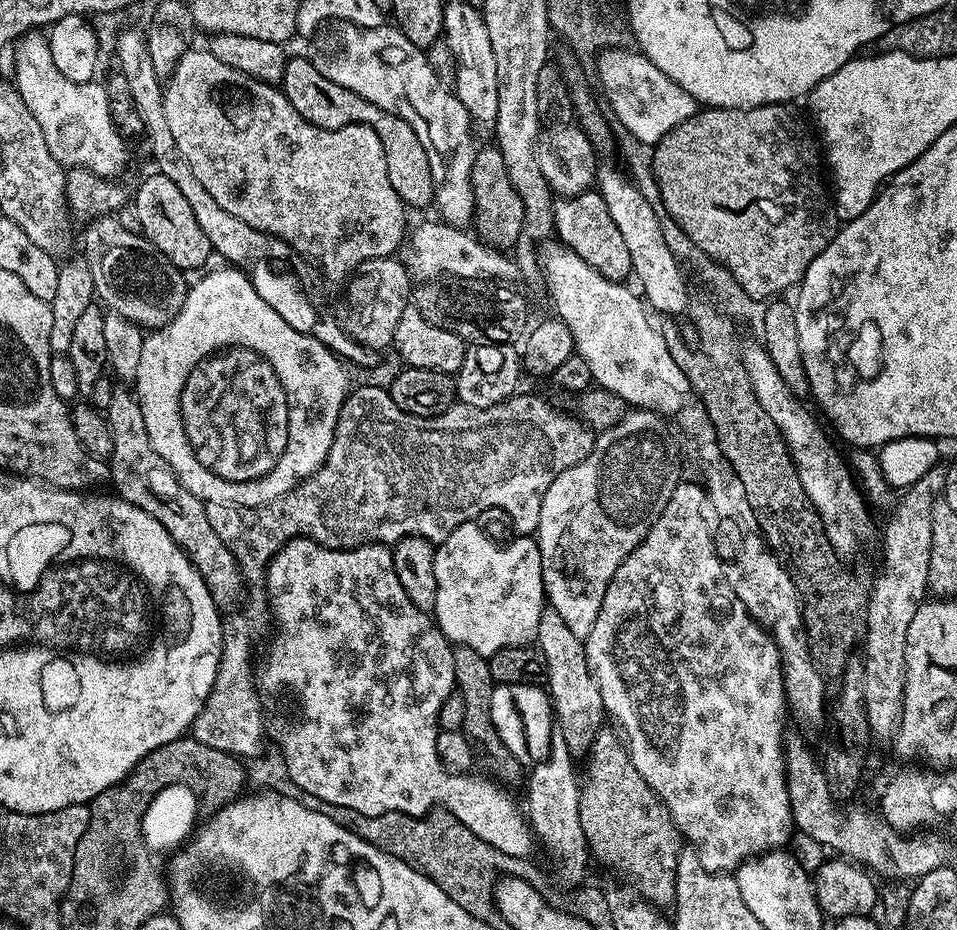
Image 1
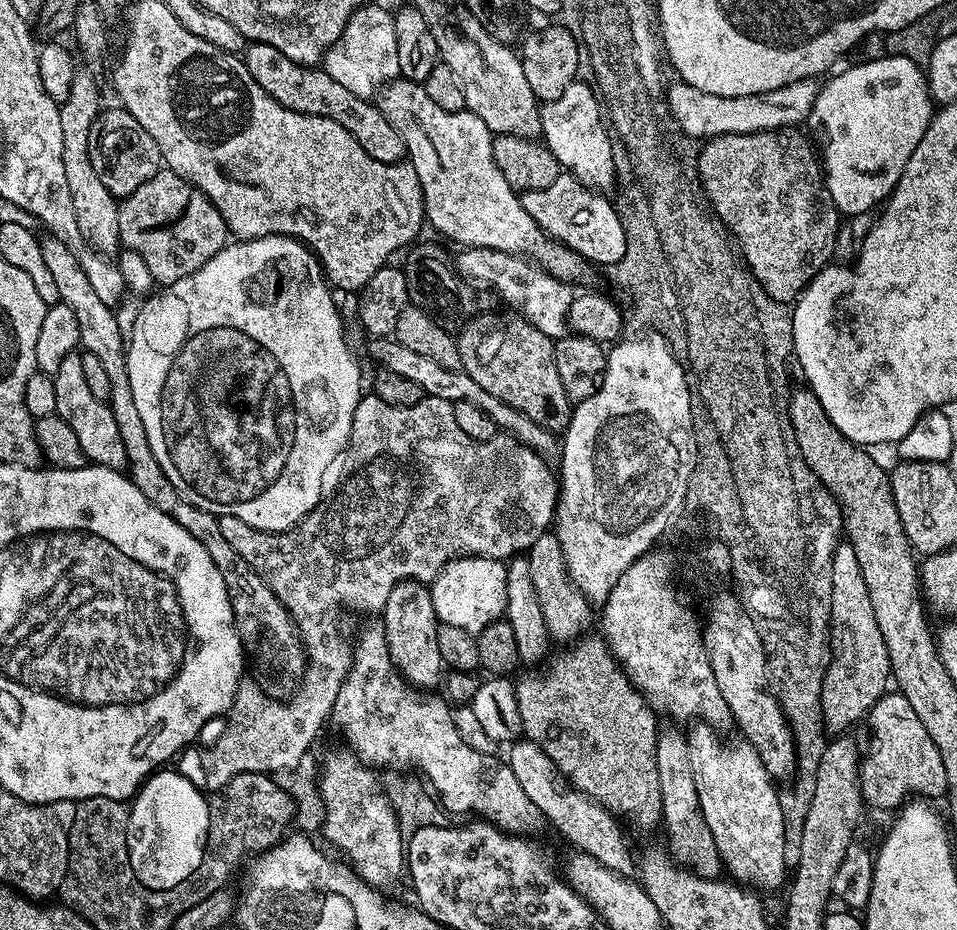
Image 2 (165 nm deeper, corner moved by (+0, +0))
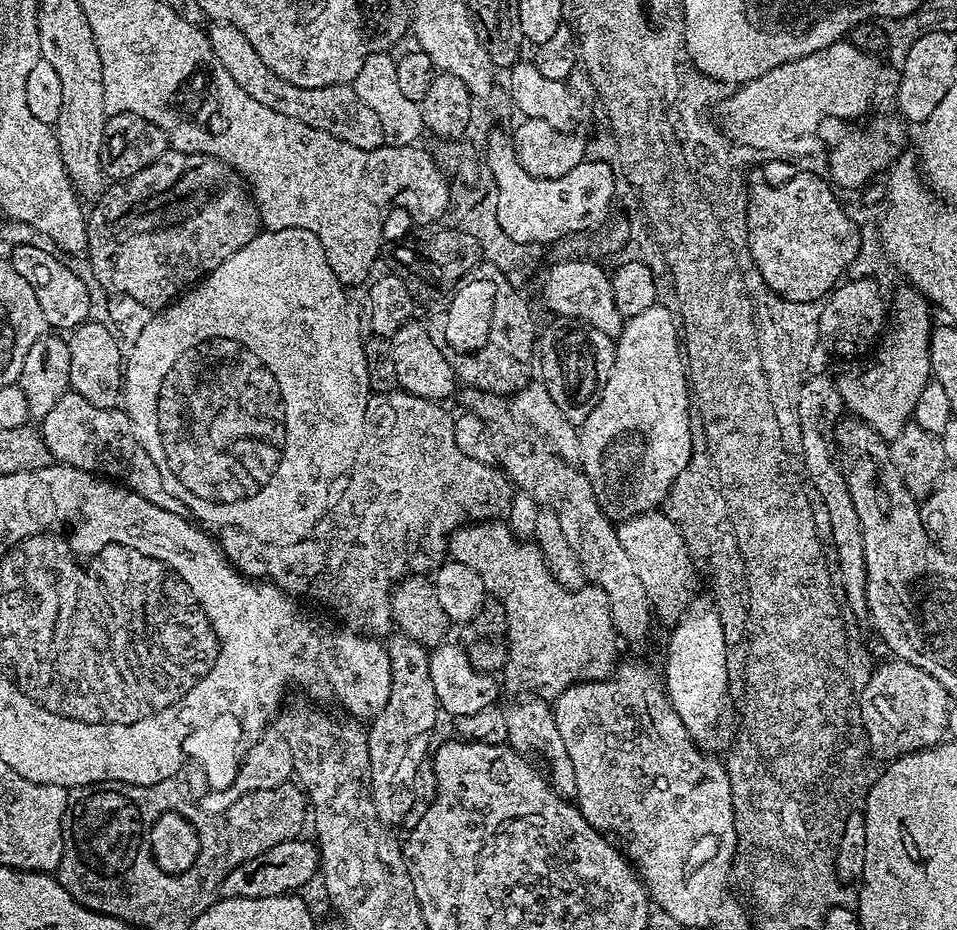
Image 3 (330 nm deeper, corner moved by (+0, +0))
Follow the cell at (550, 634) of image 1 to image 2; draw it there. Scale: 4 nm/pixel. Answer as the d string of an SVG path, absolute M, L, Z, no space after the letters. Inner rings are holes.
M549 530L542 533L535 540L534 546L528 548L526 559L530 566L530 579L534 581L534 594L538 594L538 606L542 606L542 618L546 618L546 630L549 637L553 641L568 640L567 642L583 637L591 629L588 628L591 624L593 627L594 616L592 620L592 611L594 611L594 608L590 601L578 590L578 586L574 586L574 582L566 570L566 558L562 554L562 546L558 542L555 531Z

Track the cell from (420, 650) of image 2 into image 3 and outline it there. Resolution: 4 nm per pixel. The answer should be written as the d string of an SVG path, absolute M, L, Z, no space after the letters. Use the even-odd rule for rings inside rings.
M396 634L392 641L387 641L386 647L392 675L390 698L386 698L386 706L366 728L370 750L368 777L378 818L384 824L395 826L411 814L416 804L416 779L420 776L420 767L423 764L425 767L430 756L428 735L436 724L438 705L434 684L428 677L429 649L403 634Z

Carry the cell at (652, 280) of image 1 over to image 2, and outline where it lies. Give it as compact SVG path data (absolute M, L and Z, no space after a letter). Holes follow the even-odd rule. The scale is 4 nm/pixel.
M590 83L566 86L562 98L541 103L540 131L542 143L558 158L561 169L567 170L578 182L597 190L608 190L617 183L608 128Z

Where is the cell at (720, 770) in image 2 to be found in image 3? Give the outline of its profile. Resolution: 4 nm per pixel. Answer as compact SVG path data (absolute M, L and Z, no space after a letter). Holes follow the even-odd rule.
M689 607L683 613L680 620L671 629L672 637L668 640L668 657L664 660L662 667L662 679L664 691L668 693L668 700L672 703L672 709L682 718L682 726L692 736L697 744L707 745L707 740L716 736L720 728L720 719L724 711L730 708L730 695L728 693L727 666L726 666L726 638L719 614L711 607L693 608Z

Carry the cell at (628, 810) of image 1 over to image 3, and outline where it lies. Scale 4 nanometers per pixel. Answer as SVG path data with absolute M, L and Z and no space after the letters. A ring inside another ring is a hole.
M499 519L494 520L481 520L479 522L468 522L463 526L456 529L455 532L452 533L449 541L448 541L448 550L447 555L451 557L451 559L456 560L460 564L465 564L466 566L470 566L470 570L474 570L474 574L478 574L478 578L482 578L482 582L484 583L485 593L493 600L500 600L502 602L502 606L506 606L506 618L508 619L508 635L506 637L506 643L508 645L508 661L506 662L506 666L504 667L504 671L502 673L503 683L506 685L508 683L508 688L512 692L512 694L527 694L529 696L538 696L542 700L546 700L549 702L555 701L557 696L561 696L567 688L572 684L583 684L586 680L607 680L609 676L612 675L613 672L616 671L616 666L618 663L618 657L616 657L616 640L618 641L618 633L616 631L616 627L614 626L614 622L612 621L612 611L610 610L610 602L606 598L606 594L601 588L597 588L595 584L588 582L585 583L584 587L578 589L577 592L570 592L568 589L562 587L560 583L554 578L554 574L552 571L546 566L546 562L544 561L544 555L542 554L542 550L534 543L534 542L521 542L516 539L512 534L511 528L508 527L507 523L501 522Z

